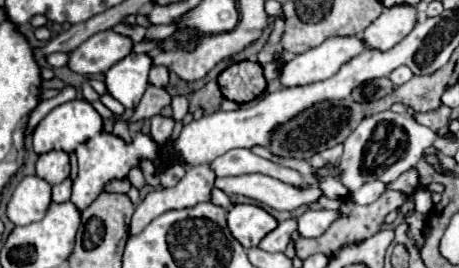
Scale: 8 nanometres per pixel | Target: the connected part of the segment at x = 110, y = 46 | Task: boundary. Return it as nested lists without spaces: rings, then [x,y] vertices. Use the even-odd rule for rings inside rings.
[[[101,31],[89,37],[79,49],[71,53],[69,67],[75,73],[91,75],[91,73],[105,73],[117,61],[127,57],[133,49],[133,39],[115,31]]]

